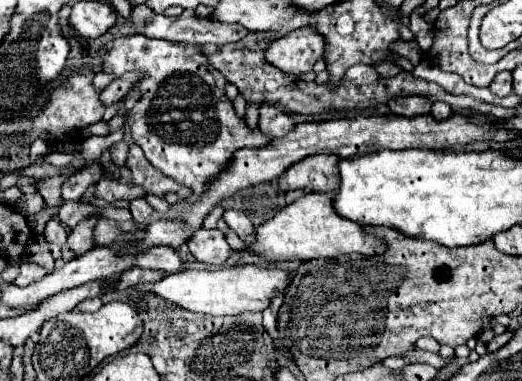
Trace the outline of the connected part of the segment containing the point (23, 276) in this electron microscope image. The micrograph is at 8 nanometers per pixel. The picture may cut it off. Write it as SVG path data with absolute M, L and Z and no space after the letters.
M24 261L22 265L20 265L20 275L16 277L16 285L18 287L26 287L26 285L30 285L30 283L36 283L36 281L40 281L44 275L48 275L48 271L44 269L44 267L40 267L38 263L34 263L34 261Z

